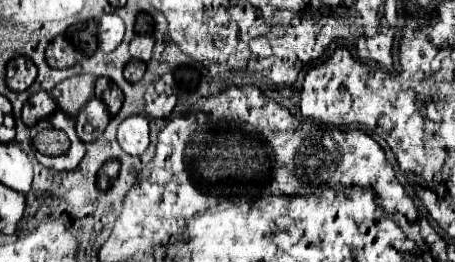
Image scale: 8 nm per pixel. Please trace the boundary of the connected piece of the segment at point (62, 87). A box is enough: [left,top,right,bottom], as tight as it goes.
[53,73,95,117]

